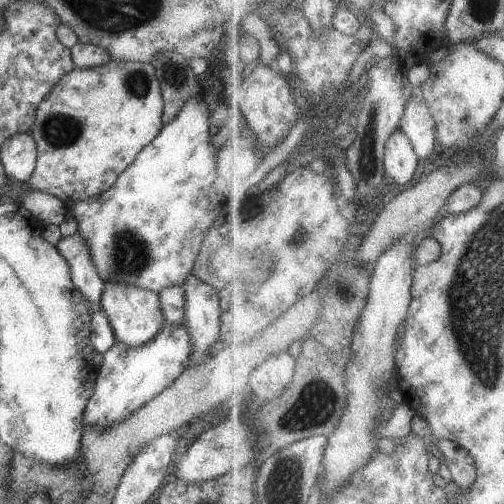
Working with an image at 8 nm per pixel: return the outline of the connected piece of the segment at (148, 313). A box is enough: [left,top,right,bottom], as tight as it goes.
[100,281,166,347]

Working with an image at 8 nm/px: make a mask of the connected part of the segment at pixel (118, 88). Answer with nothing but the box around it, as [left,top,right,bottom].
[26,60,164,210]

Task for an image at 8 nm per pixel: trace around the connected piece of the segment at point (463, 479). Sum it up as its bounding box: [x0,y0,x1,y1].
[438,439,479,491]

